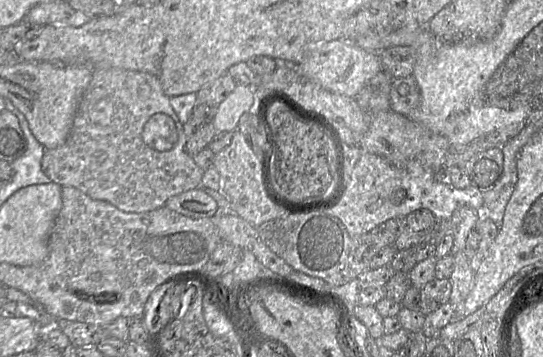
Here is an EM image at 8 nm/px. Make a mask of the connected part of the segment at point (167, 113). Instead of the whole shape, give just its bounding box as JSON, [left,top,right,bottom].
[41,68,204,213]

